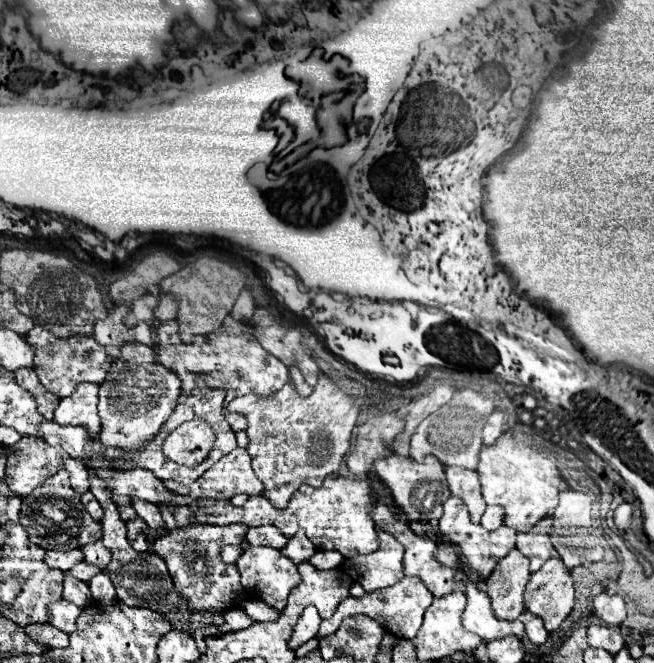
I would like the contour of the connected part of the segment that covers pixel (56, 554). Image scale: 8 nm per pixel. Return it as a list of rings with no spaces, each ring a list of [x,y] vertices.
[[[75,548],[75,550],[65,550],[65,552],[61,552],[61,550],[47,550],[47,554],[45,554],[45,562],[51,566],[51,568],[59,568],[59,570],[63,570],[63,572],[67,572],[67,570],[71,570],[77,562],[81,562],[83,560],[83,552],[79,550],[79,548]]]

